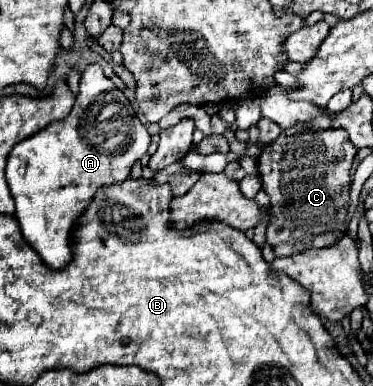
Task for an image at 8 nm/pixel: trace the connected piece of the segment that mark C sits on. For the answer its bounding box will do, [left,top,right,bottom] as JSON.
[259,123,357,255]

